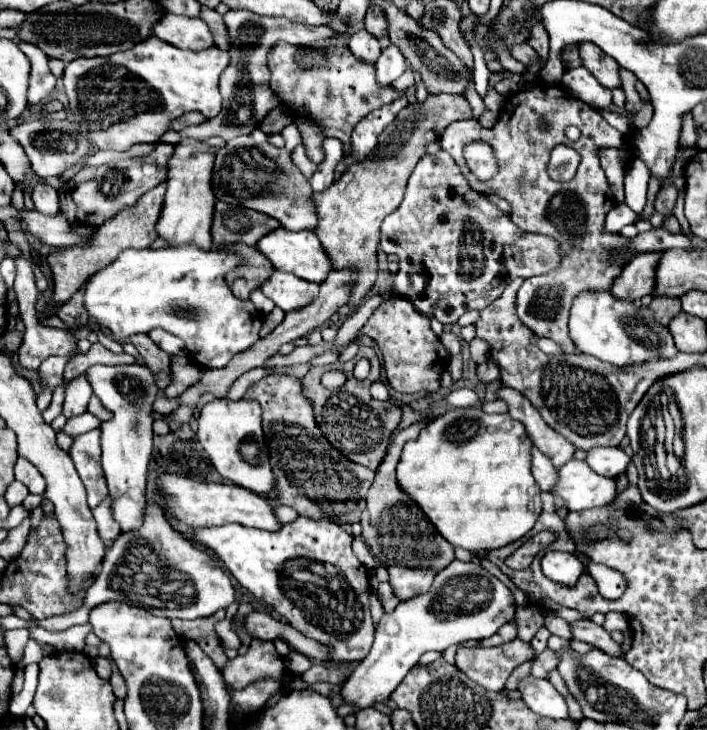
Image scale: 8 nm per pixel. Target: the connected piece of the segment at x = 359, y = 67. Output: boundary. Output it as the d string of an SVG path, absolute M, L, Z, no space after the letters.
M276 42L268 54L268 68L272 72L270 88L278 94L282 104L286 104L284 108L290 110L292 116L304 114L320 122L330 138L338 138L342 142L344 156L350 156L350 134L356 122L370 114L370 110L390 104L402 96L402 92L396 92L394 88L380 88L376 84L372 64L356 60L348 48L332 48L328 42L324 42L322 50L300 50L286 42Z

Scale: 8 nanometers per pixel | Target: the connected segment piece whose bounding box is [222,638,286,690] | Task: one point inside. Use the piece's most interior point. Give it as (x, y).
(261, 661)

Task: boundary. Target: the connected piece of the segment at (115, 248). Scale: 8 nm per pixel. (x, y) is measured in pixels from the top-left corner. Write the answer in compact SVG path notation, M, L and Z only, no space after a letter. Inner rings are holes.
M166 182L148 190L148 194L144 194L136 202L136 206L122 210L114 218L106 220L96 230L94 238L90 238L84 246L66 248L66 250L60 250L60 252L48 256L48 264L50 264L52 276L54 276L54 294L52 294L54 302L58 302L58 304L66 302L74 292L78 292L78 288L86 282L86 278L90 278L90 274L94 274L94 270L102 270L102 266L110 266L110 262L114 262L114 258L118 258L118 254L122 250L150 248L150 244L158 238L154 226L158 222L158 210L162 210L164 192L166 192Z

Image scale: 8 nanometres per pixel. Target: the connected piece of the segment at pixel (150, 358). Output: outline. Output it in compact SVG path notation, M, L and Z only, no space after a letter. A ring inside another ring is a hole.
M148 334L130 336L130 338L122 340L122 344L124 342L132 342L136 346L136 350L142 356L144 364L154 372L158 388L164 390L172 380L172 376L170 376L170 356L164 350L160 350L158 346L154 346L154 342L148 338Z

